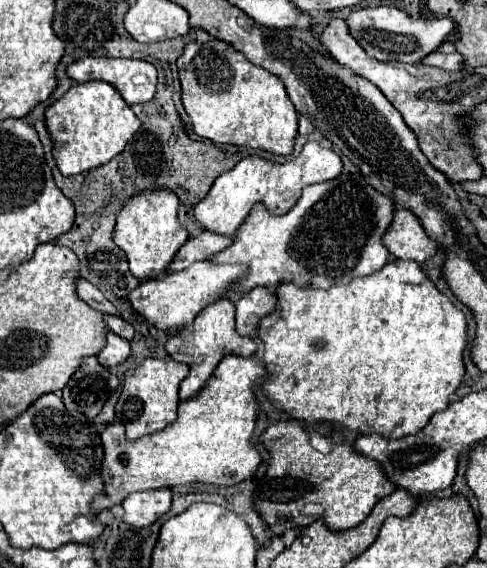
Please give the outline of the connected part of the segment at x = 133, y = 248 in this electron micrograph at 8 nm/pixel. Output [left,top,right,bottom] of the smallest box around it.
[112,188,188,280]

